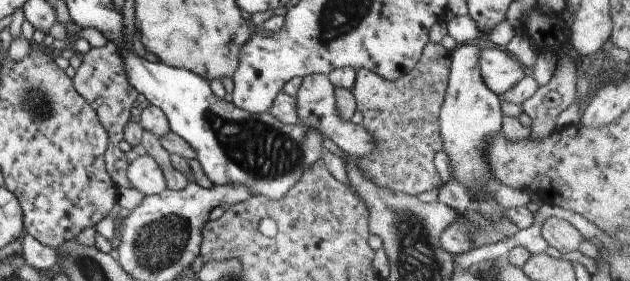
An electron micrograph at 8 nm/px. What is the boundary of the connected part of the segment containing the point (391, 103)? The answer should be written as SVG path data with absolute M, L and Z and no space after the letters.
M426 42L422 54L412 70L396 80L384 80L368 69L355 71L354 84L351 88L355 100L355 110L362 114L361 125L374 140L374 148L366 158L357 158L356 166L360 172L372 180L380 188L388 188L390 192L416 195L428 192L440 184L440 178L434 169L434 154L442 150L439 134L439 110L447 87L450 70L450 52L440 44Z

